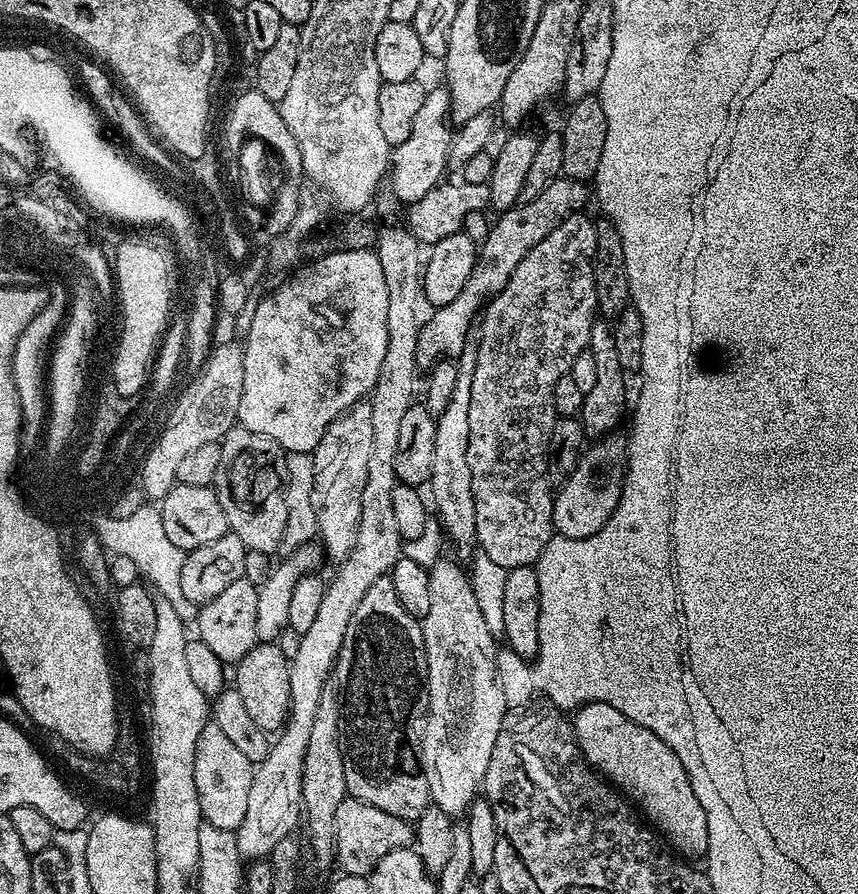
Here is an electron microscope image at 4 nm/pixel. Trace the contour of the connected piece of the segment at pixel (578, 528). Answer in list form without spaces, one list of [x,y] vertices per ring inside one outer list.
[[[620,434],[601,436],[596,444],[585,447],[577,459],[576,469],[568,479],[555,489],[552,497],[552,526],[561,536],[569,536],[571,540],[581,540],[606,526],[610,514],[620,501],[620,488],[624,485],[624,469],[628,445]]]

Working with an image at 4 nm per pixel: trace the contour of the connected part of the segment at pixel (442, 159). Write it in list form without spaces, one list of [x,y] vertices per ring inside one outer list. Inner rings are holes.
[[[429,87],[425,91],[422,106],[418,110],[418,115],[414,118],[414,127],[406,137],[406,142],[395,145],[390,152],[390,180],[392,176],[390,191],[404,206],[418,202],[418,198],[422,198],[422,194],[430,194],[430,190],[434,190],[437,184],[445,179],[444,172],[449,171],[448,151],[453,134],[453,129],[450,127],[450,98],[448,97],[447,87],[439,87]]]

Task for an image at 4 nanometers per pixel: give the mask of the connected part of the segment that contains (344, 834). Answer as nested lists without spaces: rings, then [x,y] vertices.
[[[345,798],[342,806],[338,806],[338,814],[334,814],[334,842],[334,860],[338,868],[340,864],[341,870],[348,876],[367,877],[390,850],[413,847],[414,828],[409,821],[394,818],[394,814],[386,814],[386,810],[378,810],[378,806]]]

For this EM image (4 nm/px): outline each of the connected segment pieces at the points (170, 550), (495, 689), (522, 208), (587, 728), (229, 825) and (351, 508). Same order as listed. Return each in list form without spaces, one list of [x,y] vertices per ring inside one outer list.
[[[143,506],[135,511],[130,518],[114,518],[104,514],[94,525],[96,536],[104,544],[105,549],[112,554],[126,554],[134,558],[138,570],[156,586],[155,591],[165,596],[178,610],[178,614],[186,622],[195,621],[198,615],[197,605],[192,604],[182,592],[182,562],[186,555],[170,538],[166,538],[166,529],[162,526],[159,507]]]
[[[441,558],[428,568],[430,578],[430,610],[422,617],[424,649],[428,663],[426,681],[426,719],[418,745],[420,765],[426,774],[431,803],[453,818],[460,818],[468,811],[469,804],[481,791],[486,766],[490,766],[490,754],[500,733],[506,715],[500,683],[496,677],[496,653],[498,645],[492,637],[486,612],[478,606],[469,575],[452,560]]]
[[[559,176],[533,201],[516,204],[510,210],[499,213],[496,218],[498,220],[495,219],[490,225],[486,240],[477,247],[474,268],[466,280],[466,285],[462,286],[458,298],[454,298],[454,302],[450,302],[444,308],[435,309],[431,313],[433,316],[423,321],[416,346],[417,361],[421,365],[431,366],[437,360],[460,356],[464,344],[470,340],[468,331],[471,328],[473,331],[474,321],[482,308],[480,296],[491,298],[503,290],[510,274],[517,269],[519,262],[529,250],[538,242],[542,242],[565,217],[583,211],[587,200],[590,200],[590,188],[585,181]]]
[[[606,702],[581,704],[575,709],[571,722],[585,760],[639,809],[643,819],[681,857],[707,857],[708,831],[705,811],[694,794],[690,778],[678,760],[678,755],[670,750],[670,746],[666,746],[666,742],[662,742],[662,738],[658,738],[658,734],[626,718],[622,710],[614,710],[614,706]]]
[[[208,723],[194,754],[194,786],[198,786],[201,817],[222,830],[235,832],[242,818],[246,818],[246,797],[250,794],[253,771],[254,765],[231,744],[230,738],[216,724]]]
[[[367,399],[360,400],[353,408],[347,408],[341,416],[322,434],[315,452],[311,453],[314,462],[314,514],[316,530],[322,551],[329,561],[339,562],[346,559],[356,541],[358,522],[362,518],[362,489],[366,486],[366,469],[370,463],[370,445],[374,429],[370,427],[370,403]]]

